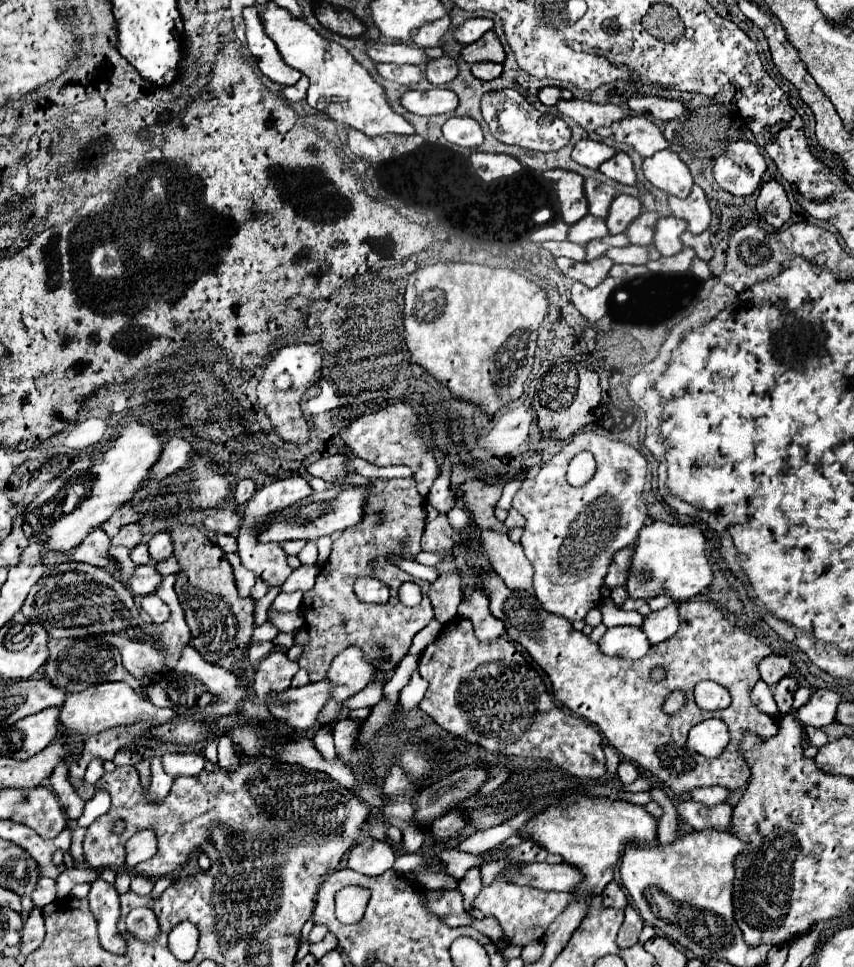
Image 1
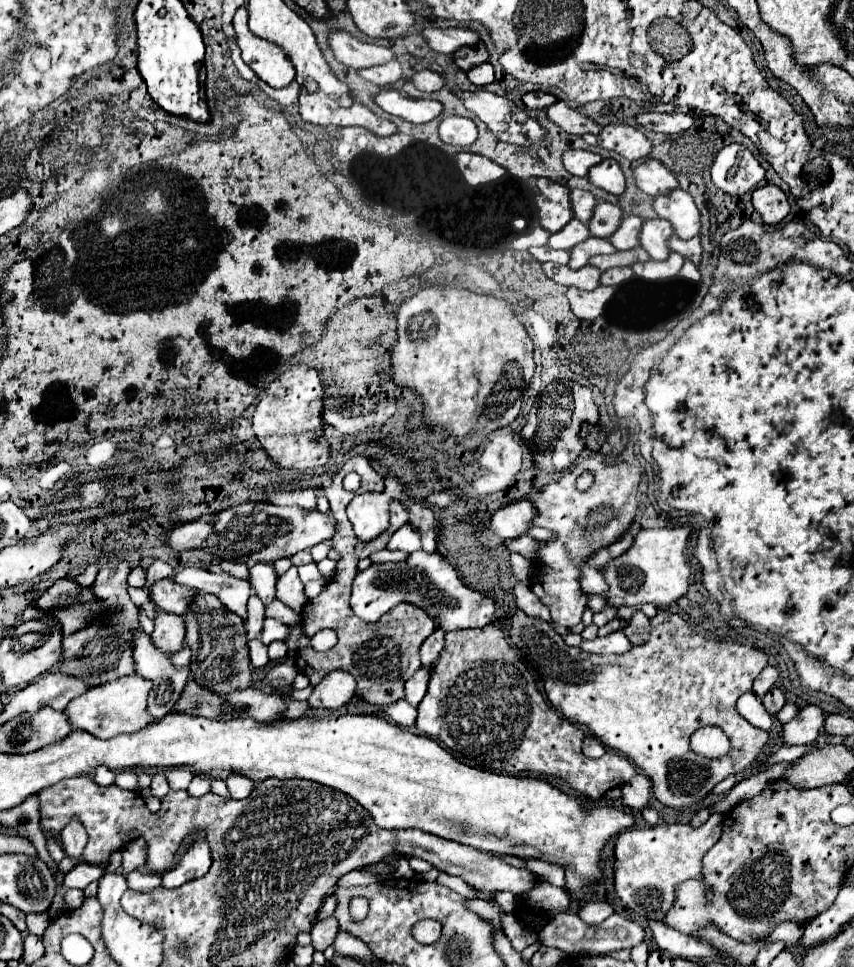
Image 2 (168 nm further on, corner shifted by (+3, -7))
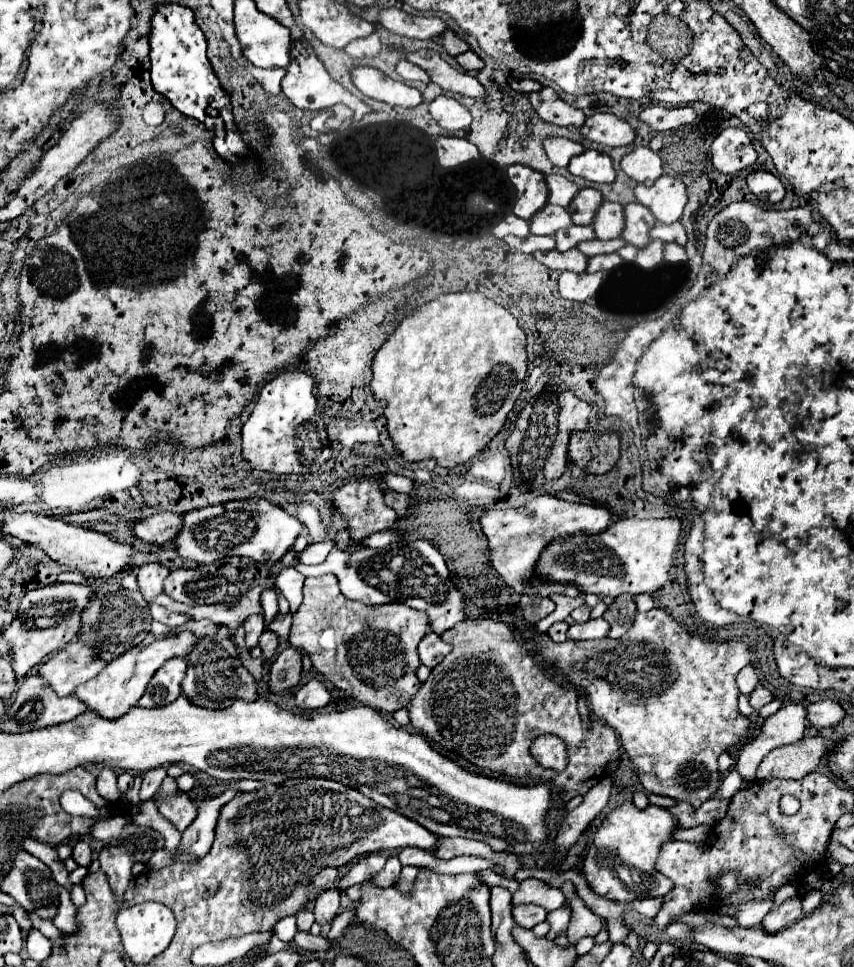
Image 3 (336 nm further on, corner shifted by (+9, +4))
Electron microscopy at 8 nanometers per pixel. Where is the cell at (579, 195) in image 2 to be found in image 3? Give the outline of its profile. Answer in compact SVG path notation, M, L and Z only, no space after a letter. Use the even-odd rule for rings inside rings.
M548 175L546 177L548 185L548 203L556 203L562 207L568 207L574 199L574 195L580 191L580 187L572 181L568 181L562 175Z

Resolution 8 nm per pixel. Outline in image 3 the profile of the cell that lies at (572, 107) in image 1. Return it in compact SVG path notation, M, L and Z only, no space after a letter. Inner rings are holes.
M542 87L542 91L532 93L528 97L530 97L534 111L540 115L540 119L554 123L554 125L562 125L562 127L568 127L568 125L582 127L584 125L586 115L580 109L564 103L552 87Z

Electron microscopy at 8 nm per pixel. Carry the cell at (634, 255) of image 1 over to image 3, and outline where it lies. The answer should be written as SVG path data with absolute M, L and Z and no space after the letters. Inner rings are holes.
M622 237L618 239L610 239L610 241L602 241L602 239L592 239L592 241L584 241L578 245L578 249L586 255L586 257L596 257L602 253L614 253L620 247L624 247L626 241Z

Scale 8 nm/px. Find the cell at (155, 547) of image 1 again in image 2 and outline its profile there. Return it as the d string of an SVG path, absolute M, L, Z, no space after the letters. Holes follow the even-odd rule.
M154 560L154 564L146 570L146 588L150 588L152 584L156 584L158 580L164 580L164 578L170 578L174 574L172 566L162 562L162 560Z

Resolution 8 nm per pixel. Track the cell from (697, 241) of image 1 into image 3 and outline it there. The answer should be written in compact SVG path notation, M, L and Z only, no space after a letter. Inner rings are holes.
M680 221L676 223L670 223L670 225L662 225L662 223L656 223L650 231L650 237L652 239L660 239L664 243L678 243L678 245L686 245L686 231L682 227Z

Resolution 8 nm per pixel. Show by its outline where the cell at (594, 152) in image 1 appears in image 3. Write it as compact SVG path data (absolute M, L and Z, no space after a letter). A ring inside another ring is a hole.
M548 137L544 141L544 149L550 161L558 167L568 167L572 157L584 153L584 147L578 141L572 141L566 137Z

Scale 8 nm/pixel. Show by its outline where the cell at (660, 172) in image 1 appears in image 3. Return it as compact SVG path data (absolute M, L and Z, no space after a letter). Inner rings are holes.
M636 147L622 159L620 167L628 177L642 185L652 185L664 173L658 153L654 153L650 147Z

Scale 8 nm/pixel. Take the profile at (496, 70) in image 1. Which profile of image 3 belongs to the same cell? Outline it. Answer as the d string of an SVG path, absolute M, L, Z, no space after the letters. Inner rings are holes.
M468 51L468 53L458 55L456 61L458 61L466 71L476 71L476 69L482 69L482 67L484 67L484 61L482 61L474 51Z

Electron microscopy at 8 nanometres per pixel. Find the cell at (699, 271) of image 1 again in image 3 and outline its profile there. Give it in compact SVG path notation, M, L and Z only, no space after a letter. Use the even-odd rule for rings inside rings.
M668 243L664 247L664 261L668 261L668 263L684 263L686 261L684 247L680 247L676 243Z

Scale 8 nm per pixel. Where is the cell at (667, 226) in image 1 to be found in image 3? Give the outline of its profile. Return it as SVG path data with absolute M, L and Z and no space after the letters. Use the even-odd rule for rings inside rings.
M628 203L624 207L624 217L626 217L626 227L622 231L622 237L636 245L636 247L646 247L650 241L650 229L656 225L656 217L652 211L648 211L640 203Z

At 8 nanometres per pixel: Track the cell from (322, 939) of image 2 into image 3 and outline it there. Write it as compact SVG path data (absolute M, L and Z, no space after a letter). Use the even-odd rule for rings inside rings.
M328 889L324 891L314 905L314 915L316 915L316 923L326 925L334 919L334 915L340 909L340 893L336 889Z

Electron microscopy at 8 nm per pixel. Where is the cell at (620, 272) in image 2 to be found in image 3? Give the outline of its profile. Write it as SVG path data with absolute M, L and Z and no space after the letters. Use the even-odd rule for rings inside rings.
M610 253L610 255L596 255L592 259L588 259L588 273L596 273L596 271L610 271L614 267L622 265L622 259L618 253Z

